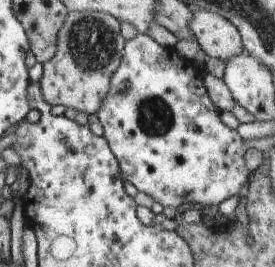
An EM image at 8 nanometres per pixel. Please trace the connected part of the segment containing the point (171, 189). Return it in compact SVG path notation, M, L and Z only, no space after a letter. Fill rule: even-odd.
M138 33L136 38L125 42L122 54L122 61L119 68L114 72L109 83L109 92L101 103L101 108L96 113L96 120L103 127L103 138L108 142L109 148L112 150L114 157L119 163L121 176L123 180L132 183L139 192L148 194L155 202L161 204L162 207L170 207L178 209L182 204L194 203L200 204L202 207L207 205L219 206L222 202L232 196L236 196L241 191L244 183L250 178L250 171L245 166L245 153L247 149L244 146L243 139L238 134L237 130L231 130L228 126L222 123L221 112L210 100L206 88L203 84L202 69L194 64L194 62L182 59L175 48L165 48L157 44L147 33Z

